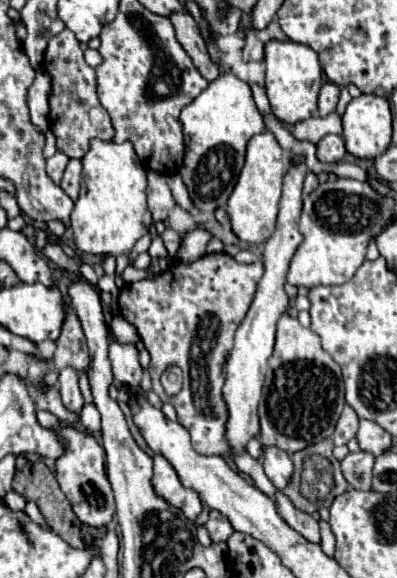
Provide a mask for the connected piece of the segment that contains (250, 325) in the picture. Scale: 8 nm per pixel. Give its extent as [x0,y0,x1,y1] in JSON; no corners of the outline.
[222,158,306,456]

